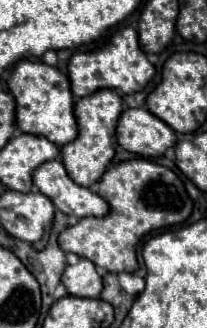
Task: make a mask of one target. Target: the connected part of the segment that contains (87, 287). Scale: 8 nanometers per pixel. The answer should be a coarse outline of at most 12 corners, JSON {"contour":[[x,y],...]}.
{"contour":[[88,258],[68,266],[62,284],[68,294],[98,298],[102,276]]}

